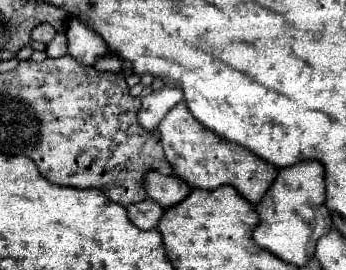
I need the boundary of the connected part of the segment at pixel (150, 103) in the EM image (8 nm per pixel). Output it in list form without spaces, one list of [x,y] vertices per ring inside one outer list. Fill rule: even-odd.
[[[161,87],[155,89],[151,95],[143,99],[141,111],[139,111],[139,123],[147,131],[155,131],[161,119],[171,111],[179,101],[183,101],[183,91],[181,89],[171,89],[171,87]]]

